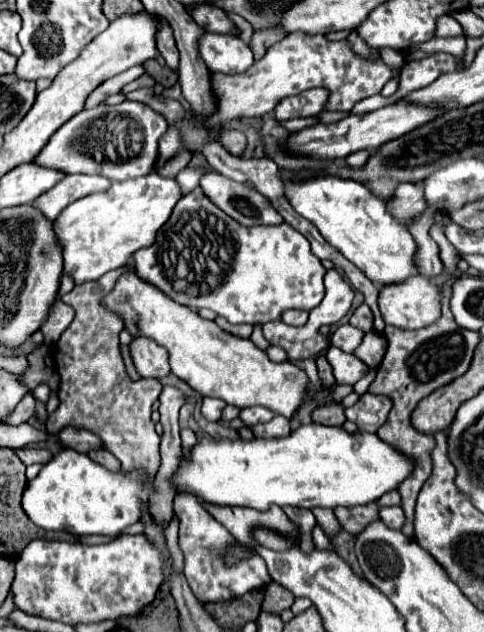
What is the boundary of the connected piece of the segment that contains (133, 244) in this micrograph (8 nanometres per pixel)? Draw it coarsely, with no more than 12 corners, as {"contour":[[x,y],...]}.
{"contour":[[154,172],[52,222],[74,284],[148,248],[178,200]]}

